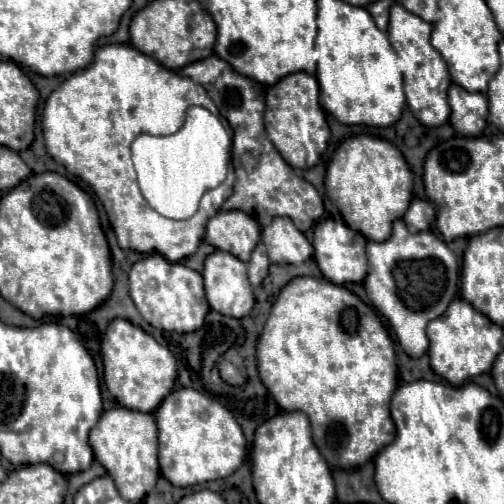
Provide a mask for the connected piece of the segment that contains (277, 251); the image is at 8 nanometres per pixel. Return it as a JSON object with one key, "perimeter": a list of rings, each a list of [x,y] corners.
{"perimeter":[[[272,220],[270,226],[262,230],[262,242],[266,246],[266,254],[272,264],[302,264],[308,258],[312,258],[312,244],[306,240],[306,236],[292,224],[292,220]]]}

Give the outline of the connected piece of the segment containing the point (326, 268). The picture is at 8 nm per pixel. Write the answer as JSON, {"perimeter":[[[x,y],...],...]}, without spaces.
{"perimeter":[[[328,218],[324,222],[320,222],[314,228],[314,260],[320,268],[320,272],[324,274],[326,280],[330,280],[332,284],[344,286],[348,282],[356,282],[360,284],[368,274],[368,258],[366,256],[366,238],[360,236],[360,232],[354,232],[352,228],[348,228],[342,220],[334,220]]]}

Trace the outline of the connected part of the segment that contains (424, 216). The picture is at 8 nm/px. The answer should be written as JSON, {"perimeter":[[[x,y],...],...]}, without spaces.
{"perimeter":[[[414,198],[408,212],[404,214],[404,222],[408,224],[410,232],[422,232],[422,230],[430,228],[434,216],[436,216],[436,208],[432,202]]]}

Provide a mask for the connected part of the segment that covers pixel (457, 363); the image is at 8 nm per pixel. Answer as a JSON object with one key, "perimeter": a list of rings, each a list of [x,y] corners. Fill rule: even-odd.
{"perimeter":[[[462,298],[452,300],[448,312],[428,322],[426,334],[430,340],[430,366],[452,386],[462,386],[470,378],[490,372],[496,356],[502,352],[502,328],[492,324],[484,314],[474,310],[474,306]]]}

